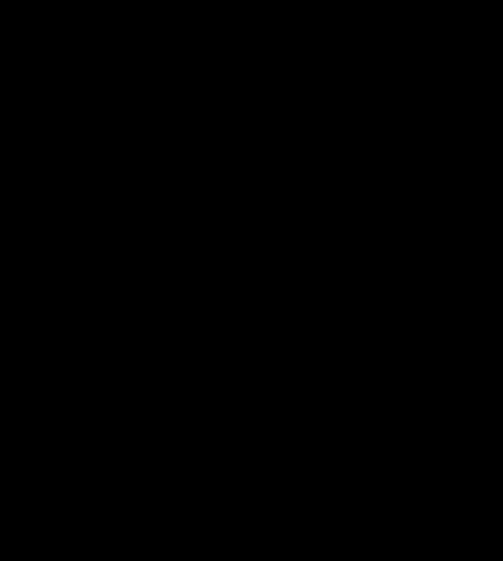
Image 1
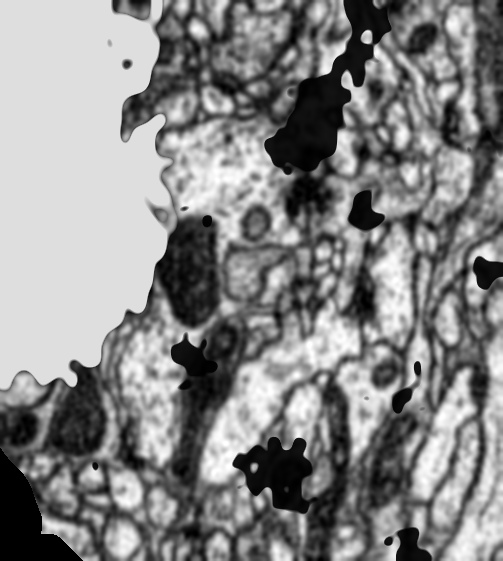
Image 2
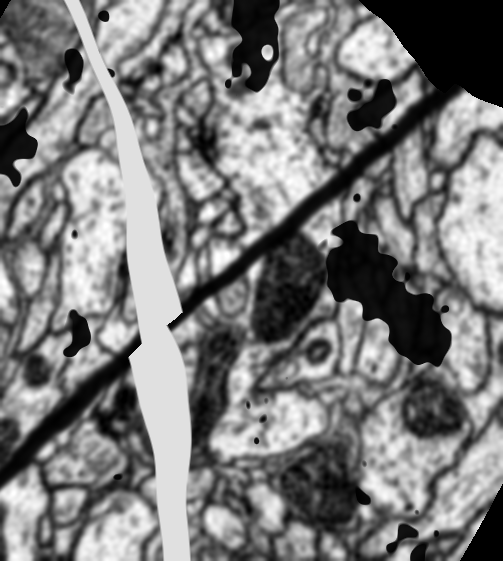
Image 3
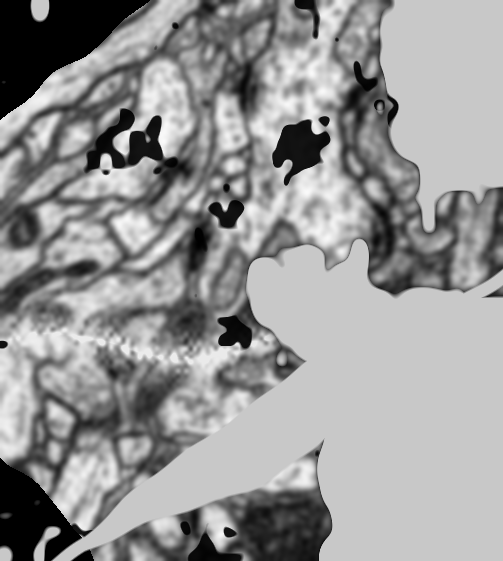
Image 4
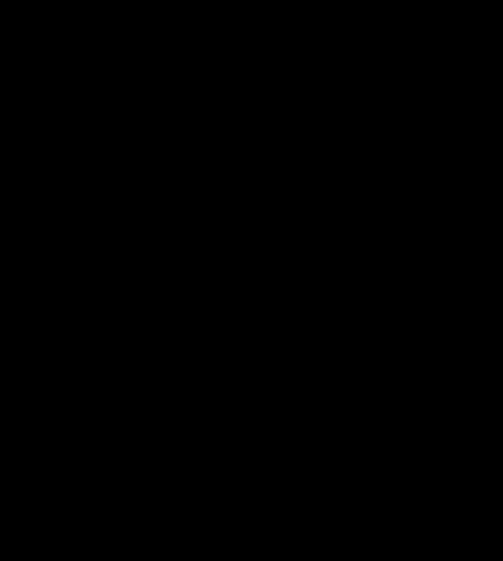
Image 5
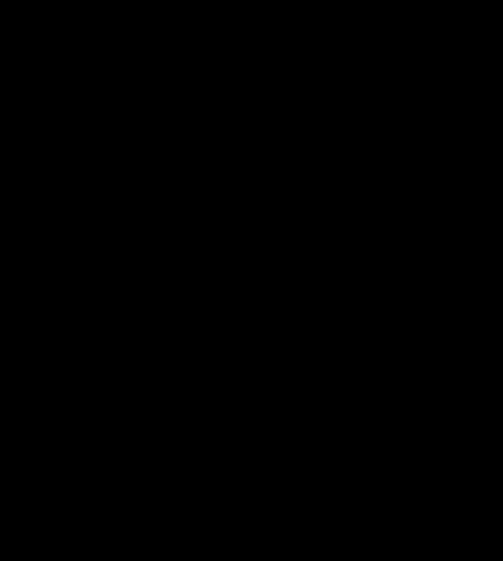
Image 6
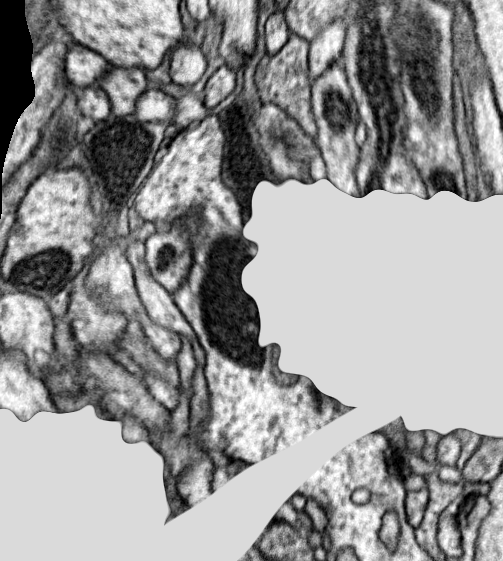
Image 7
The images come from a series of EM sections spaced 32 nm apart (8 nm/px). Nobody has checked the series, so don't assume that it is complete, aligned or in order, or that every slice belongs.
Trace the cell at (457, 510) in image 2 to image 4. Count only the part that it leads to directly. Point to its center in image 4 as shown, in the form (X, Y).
(5, 173)

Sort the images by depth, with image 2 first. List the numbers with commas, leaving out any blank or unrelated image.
2, 7, 3, 4

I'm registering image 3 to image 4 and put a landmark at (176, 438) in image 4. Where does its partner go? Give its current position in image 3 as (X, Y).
(239, 463)

